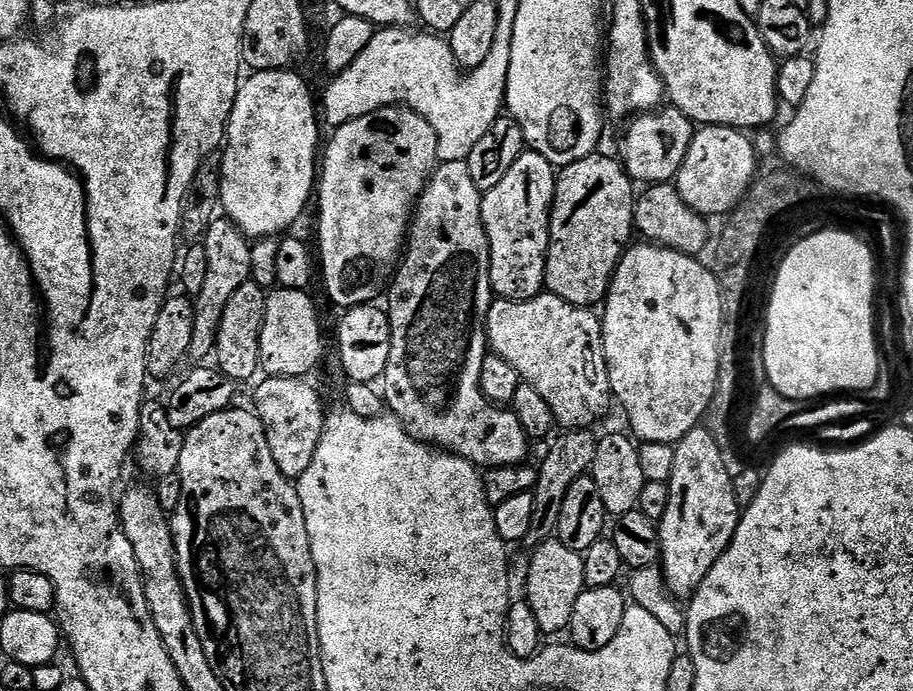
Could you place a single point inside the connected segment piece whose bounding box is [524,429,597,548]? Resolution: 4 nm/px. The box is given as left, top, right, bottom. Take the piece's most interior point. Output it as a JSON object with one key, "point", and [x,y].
{"point":[571,455]}

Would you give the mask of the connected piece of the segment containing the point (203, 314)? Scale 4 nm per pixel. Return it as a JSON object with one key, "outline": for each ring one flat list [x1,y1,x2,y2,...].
{"outline":[[227,218,213,219,208,229,204,231,202,243,206,250,206,283,194,298,196,317,194,318,194,338,192,339,191,359,200,362,203,356,211,357,216,351,218,326,222,326,222,313,226,310,230,297,251,280,250,254,252,244,249,237]]}

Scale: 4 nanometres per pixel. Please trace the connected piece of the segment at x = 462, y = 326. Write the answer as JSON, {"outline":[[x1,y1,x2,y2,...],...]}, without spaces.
{"outline":[[467,160,443,162,429,176,428,183,424,185,424,193,416,201,414,215,410,221,406,237,406,247,403,249,402,259,390,281,390,287,386,292,387,296,386,311,390,334,392,335,390,338,390,362,386,362,386,370,382,377,382,385,384,384,384,388,382,387,382,399,387,411,395,416,400,421,400,425,416,440,420,440,424,444,431,444,433,448,452,452,456,456,466,458,481,470,525,463,529,459,528,444,530,445,530,437,522,430,522,422,518,422,516,415,507,407,491,404,480,389,482,362,489,351,486,325,494,293,490,282,490,242,482,222,482,193,476,189,474,182,470,178]]}

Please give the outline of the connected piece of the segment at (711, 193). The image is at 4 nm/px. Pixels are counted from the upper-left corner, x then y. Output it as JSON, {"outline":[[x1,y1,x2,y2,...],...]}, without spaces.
{"outline":[[721,124,701,127,693,135,686,162,682,162,674,181,678,194,682,194,682,202,686,202,690,210,705,218,724,218,748,195,758,176,758,153,755,143,744,136,747,135,741,129,727,128]]}

